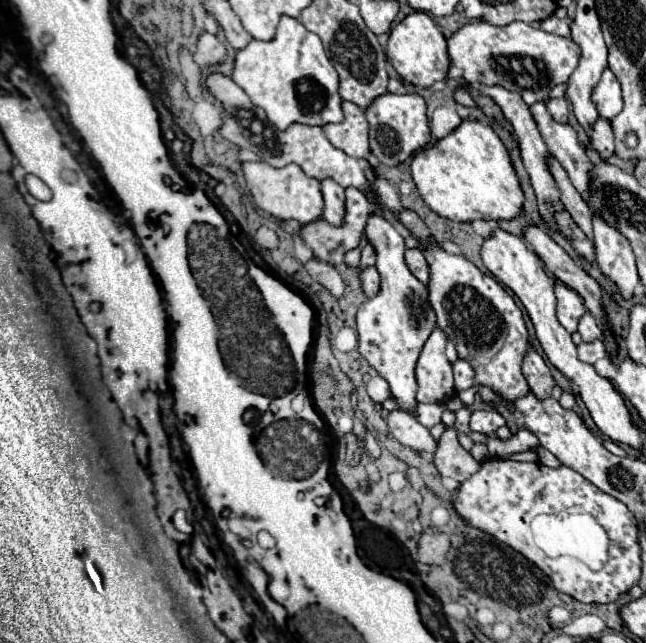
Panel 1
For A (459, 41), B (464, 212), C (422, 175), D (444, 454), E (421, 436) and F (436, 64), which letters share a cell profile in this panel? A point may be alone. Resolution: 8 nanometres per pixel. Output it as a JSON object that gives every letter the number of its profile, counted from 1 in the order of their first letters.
{"A":1,"B":2,"C":2,"D":3,"E":4,"F":5}

